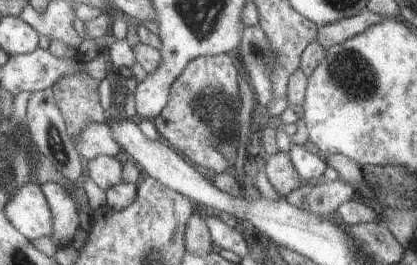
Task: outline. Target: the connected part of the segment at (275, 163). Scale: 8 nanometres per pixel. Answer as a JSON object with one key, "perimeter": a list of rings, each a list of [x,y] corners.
{"perimeter":[[[275,153],[265,157],[263,171],[265,171],[265,183],[269,183],[271,189],[277,189],[281,199],[285,199],[299,185],[303,185],[299,173],[295,171],[289,159],[289,153]]]}

